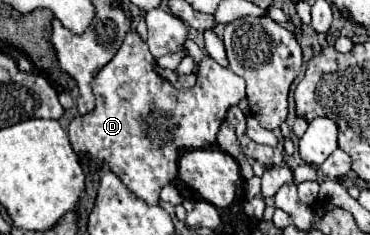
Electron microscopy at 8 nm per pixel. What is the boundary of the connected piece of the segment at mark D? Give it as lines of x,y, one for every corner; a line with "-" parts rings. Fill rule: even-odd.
127,33
125,43
117,51
117,55
93,77
93,93
95,93
95,109
87,115
75,117
69,123
69,139
73,151
83,159
89,157
97,165
107,163
109,169
131,189
131,193
145,201
147,205
159,203
159,191
163,185
171,183
177,177
177,161
179,155
187,149
201,149
215,143
219,125
223,123
229,107
237,105
245,97
245,81
235,75
231,69
221,67
209,55
199,65
197,87
187,91
177,91
169,81
161,79
153,71
153,55
147,49
147,43
141,41
137,33

